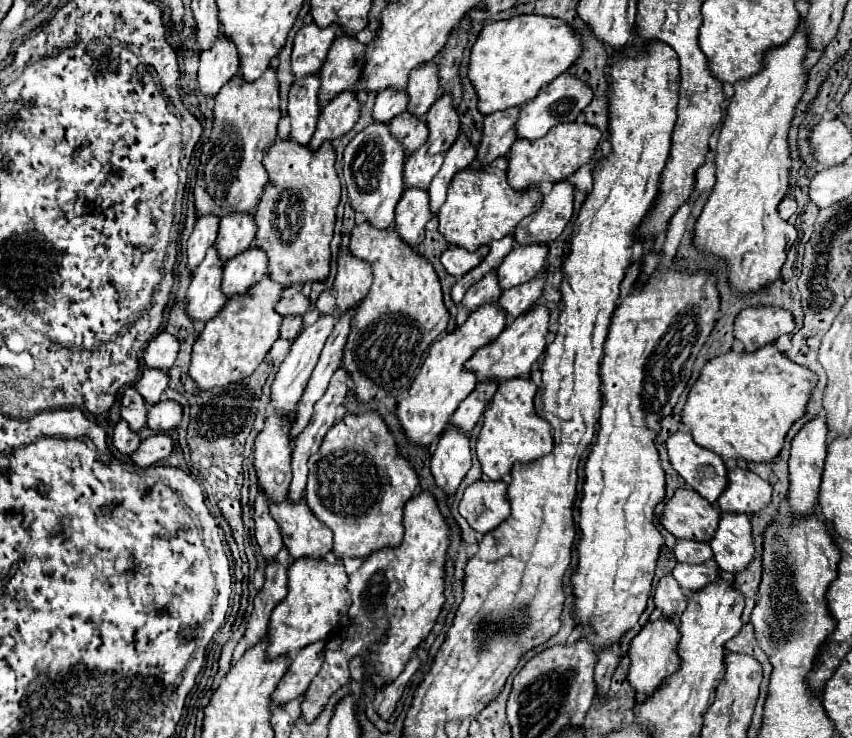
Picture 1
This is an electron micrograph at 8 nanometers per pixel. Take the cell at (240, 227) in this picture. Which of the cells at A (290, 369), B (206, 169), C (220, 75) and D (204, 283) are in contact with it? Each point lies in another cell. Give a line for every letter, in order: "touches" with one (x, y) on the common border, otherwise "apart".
A: apart
B: touches (236, 212)
C: apart
D: touches (217, 254)

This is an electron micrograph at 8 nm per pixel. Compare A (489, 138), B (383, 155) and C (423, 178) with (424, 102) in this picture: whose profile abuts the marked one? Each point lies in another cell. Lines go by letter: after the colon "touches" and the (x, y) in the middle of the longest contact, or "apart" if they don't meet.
A: apart
B: apart
C: apart

